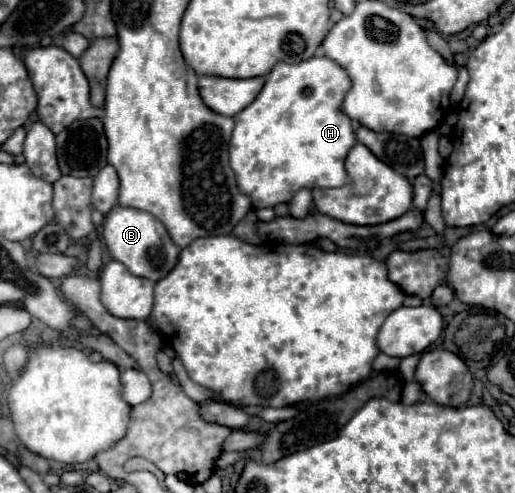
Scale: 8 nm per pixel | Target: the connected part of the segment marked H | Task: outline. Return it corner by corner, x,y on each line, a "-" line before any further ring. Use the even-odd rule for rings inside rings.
324,56
322,58
308,58
308,60
298,62
298,64
278,62
272,68
272,72
266,76
266,84
264,84
262,92
256,96
256,100
234,116
234,130
232,130
232,138
230,138
230,168
236,174
236,182
238,182
240,192
248,194
252,200
256,200
256,202
252,202
254,210
266,208
266,206
276,206
280,202
290,202
292,196
302,188
310,188
310,190
312,188
336,188
336,186
344,186
346,182
350,182
350,178
346,178
348,172
344,168
344,160
346,160
350,148
356,144
356,136
354,136
352,120
340,110
340,102
344,100
344,94
348,92
348,86
352,86
348,82
348,74
344,74
344,68
336,66
336,62
332,62
330,58
324,58

